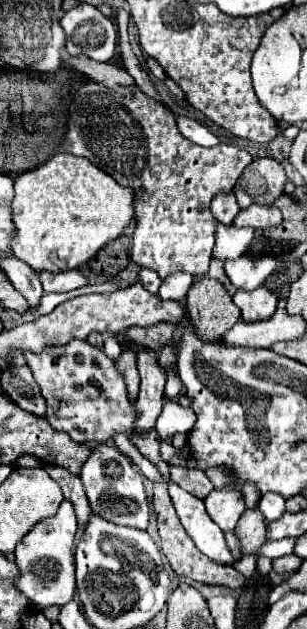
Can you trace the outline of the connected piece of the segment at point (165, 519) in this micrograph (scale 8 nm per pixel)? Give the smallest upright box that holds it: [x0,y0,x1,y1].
[154,484,246,590]

